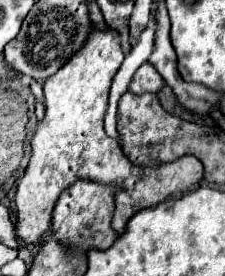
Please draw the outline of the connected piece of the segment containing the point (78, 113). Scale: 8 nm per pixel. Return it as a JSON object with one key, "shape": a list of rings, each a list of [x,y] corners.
{"shape":[[[92,26],[92,36],[88,36],[86,46],[44,82],[46,116],[36,128],[32,138],[32,158],[26,168],[26,176],[20,180],[16,190],[16,234],[22,242],[42,242],[42,236],[52,226],[52,210],[58,196],[76,180],[92,180],[114,186],[116,214],[112,228],[122,234],[136,212],[146,206],[156,206],[174,194],[184,194],[204,178],[204,166],[200,166],[196,156],[182,156],[158,168],[136,166],[126,158],[118,142],[104,132],[110,84],[122,60],[124,52],[120,46],[120,32],[104,32]]]}

